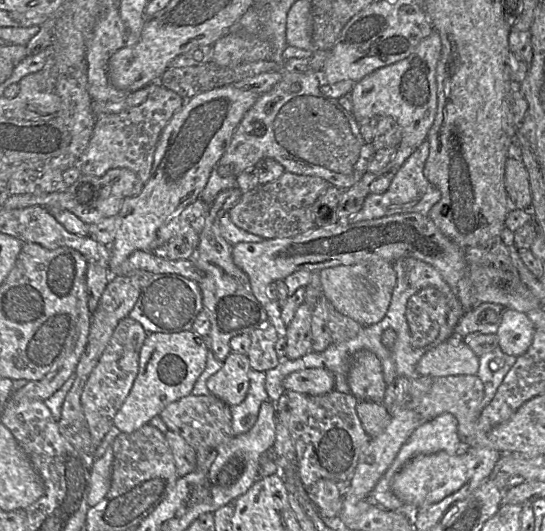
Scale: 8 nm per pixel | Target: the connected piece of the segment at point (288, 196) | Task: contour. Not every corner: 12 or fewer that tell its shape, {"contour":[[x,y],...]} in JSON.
{"contour":[[285,172],[230,209],[237,227],[264,239],[315,227],[329,185]]}

